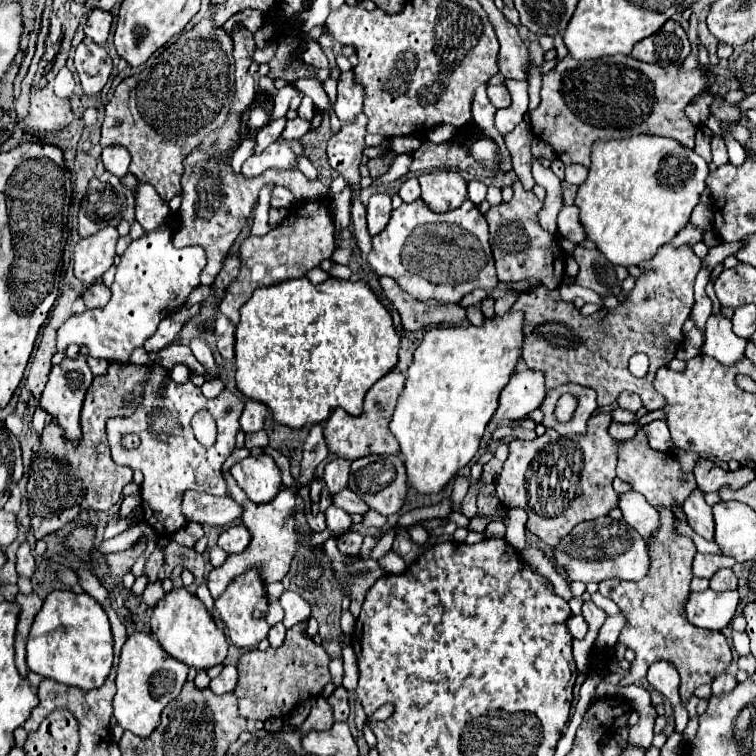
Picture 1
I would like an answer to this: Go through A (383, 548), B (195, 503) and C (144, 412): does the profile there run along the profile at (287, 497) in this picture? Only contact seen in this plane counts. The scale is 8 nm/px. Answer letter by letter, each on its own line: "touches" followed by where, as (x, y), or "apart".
A: apart
B: touches (237, 503)
C: touches (225, 485)

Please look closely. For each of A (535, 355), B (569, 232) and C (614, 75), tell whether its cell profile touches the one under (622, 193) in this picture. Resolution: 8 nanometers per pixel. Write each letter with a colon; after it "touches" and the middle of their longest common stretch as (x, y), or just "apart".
A: touches (654, 253)
B: touches (581, 220)
C: touches (634, 135)

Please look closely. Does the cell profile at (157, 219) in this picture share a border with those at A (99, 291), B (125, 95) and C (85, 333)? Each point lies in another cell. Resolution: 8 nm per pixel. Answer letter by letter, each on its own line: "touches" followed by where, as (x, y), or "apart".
A: apart
B: touches (155, 189)
C: touches (154, 229)

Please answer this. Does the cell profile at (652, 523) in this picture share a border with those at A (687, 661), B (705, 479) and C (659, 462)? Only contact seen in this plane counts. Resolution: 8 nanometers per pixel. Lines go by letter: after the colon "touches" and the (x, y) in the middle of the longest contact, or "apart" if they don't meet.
A: touches (657, 534)
B: apart
C: touches (644, 498)

